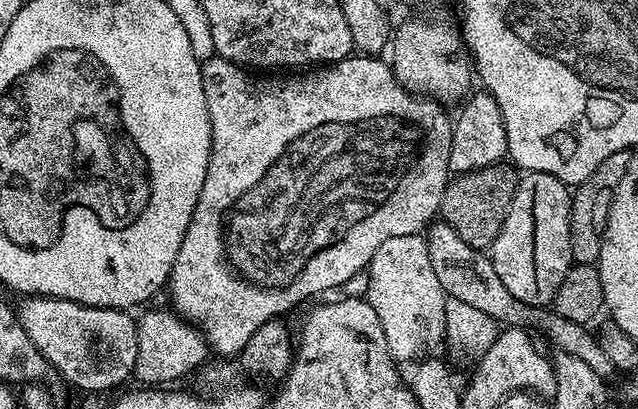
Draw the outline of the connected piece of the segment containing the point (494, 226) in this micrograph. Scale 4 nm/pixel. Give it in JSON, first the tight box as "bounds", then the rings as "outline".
{"bounds":[439,163,517,251],"outline":[[[508,163],[453,176],[444,188],[439,216],[450,227],[454,227],[454,231],[458,231],[458,239],[470,243],[470,247],[481,251],[491,250],[494,239],[498,239],[498,231],[502,231],[502,223],[514,199],[517,180],[517,170]]]}

